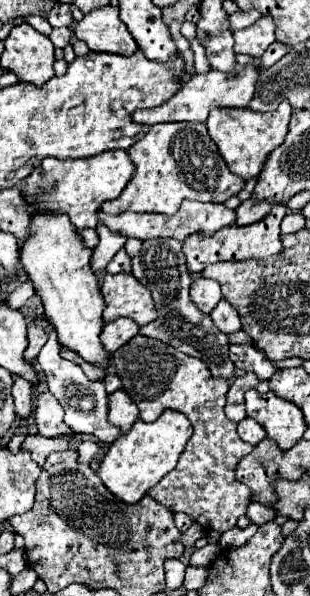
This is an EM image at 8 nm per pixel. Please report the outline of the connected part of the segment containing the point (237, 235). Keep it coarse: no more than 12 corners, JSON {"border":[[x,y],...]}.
{"border":[[276,204],[260,222],[190,236],[182,244],[186,266],[268,258],[282,252]]}

